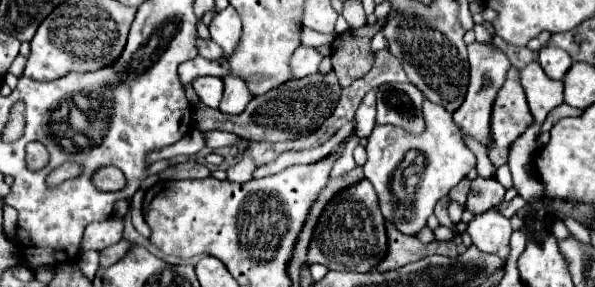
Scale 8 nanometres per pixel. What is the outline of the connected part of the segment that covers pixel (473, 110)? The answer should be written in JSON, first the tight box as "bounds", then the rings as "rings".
{"bounds":[454,42,512,148],"rings":[[[472,42],[472,44],[468,44],[468,58],[470,58],[470,84],[468,84],[468,92],[466,92],[462,106],[454,112],[454,124],[462,130],[464,136],[474,138],[482,146],[488,148],[492,142],[492,134],[490,134],[492,106],[494,106],[496,94],[498,94],[500,86],[504,84],[504,78],[506,78],[512,64],[508,62],[504,52],[496,50],[494,42]]]}

